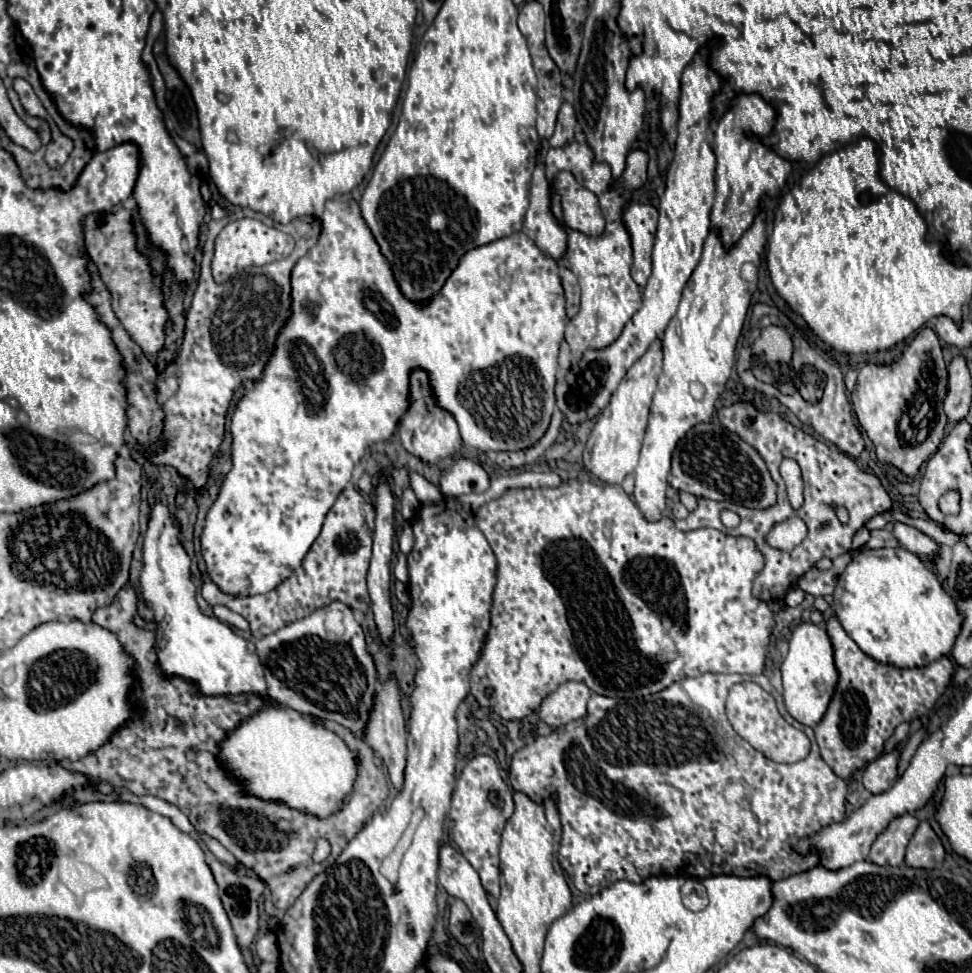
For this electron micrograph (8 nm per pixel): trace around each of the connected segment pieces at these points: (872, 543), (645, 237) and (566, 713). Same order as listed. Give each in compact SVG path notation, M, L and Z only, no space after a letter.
M878 529L878 531L870 531L870 539L864 547L868 549L880 549L880 547L896 547L898 541L896 537L890 533L890 529Z
M634 201L624 213L624 225L632 237L634 263L632 263L632 279L644 287L650 271L652 271L652 245L658 225L658 211L652 203Z
M568 681L550 693L540 705L540 719L552 727L578 721L586 713L586 703L590 699L590 689L584 683Z

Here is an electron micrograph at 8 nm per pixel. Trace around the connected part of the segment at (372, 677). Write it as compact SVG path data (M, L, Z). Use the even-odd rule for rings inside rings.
M342 603L332 605L344 615L346 629L340 637L322 627L326 611L318 609L310 617L260 639L256 643L256 651L262 667L266 663L264 675L268 683L268 697L296 711L336 721L348 727L354 735L362 737L376 693L376 669L372 655L366 651L364 631L354 621L352 611ZM316 635L320 639L316 639Z

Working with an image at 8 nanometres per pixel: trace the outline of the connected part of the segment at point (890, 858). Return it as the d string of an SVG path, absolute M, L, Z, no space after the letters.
M910 813L894 817L888 827L876 837L870 849L870 859L876 865L898 867L904 863L904 851L918 827L918 819Z

